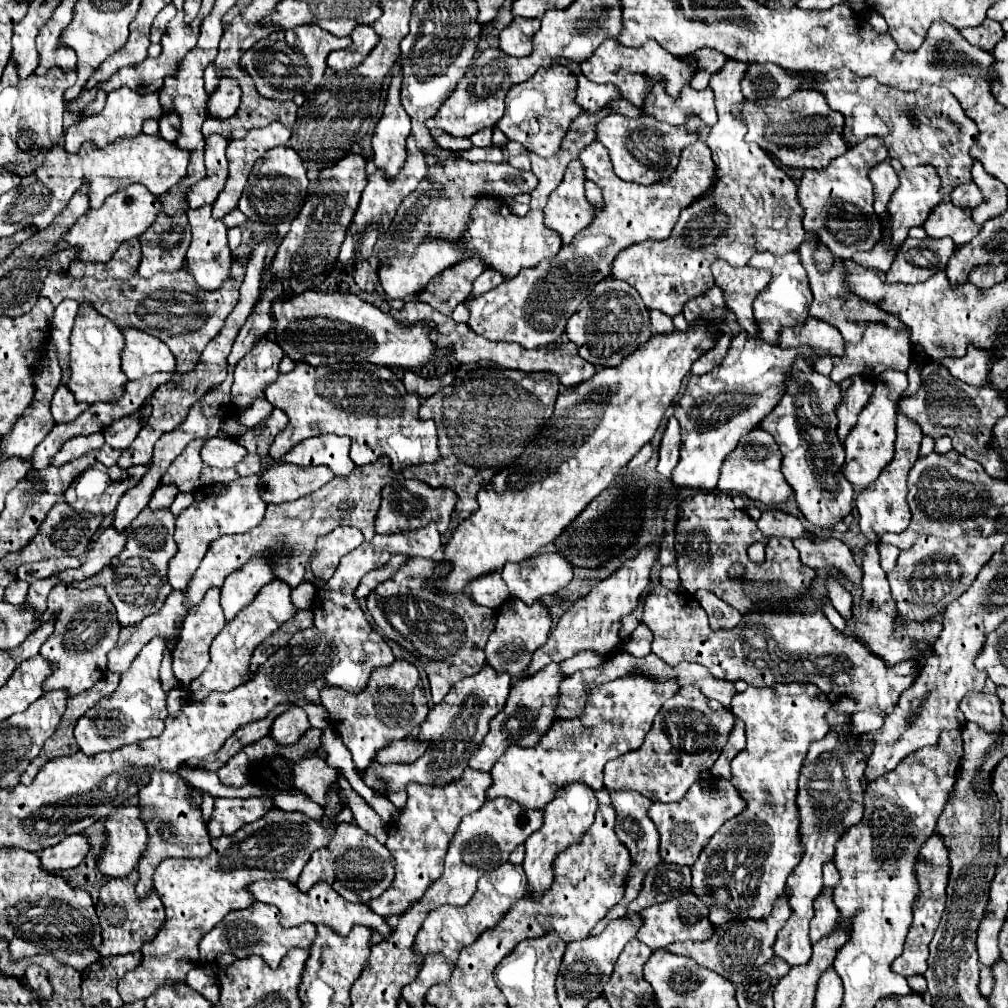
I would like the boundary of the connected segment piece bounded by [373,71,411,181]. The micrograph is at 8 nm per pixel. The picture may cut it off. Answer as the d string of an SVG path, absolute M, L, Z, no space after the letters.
M401 71L393 77L383 117L379 119L373 133L373 163L379 171L385 171L385 177L391 181L403 169L407 149L405 141L411 131L409 115L405 113L399 101L401 89Z

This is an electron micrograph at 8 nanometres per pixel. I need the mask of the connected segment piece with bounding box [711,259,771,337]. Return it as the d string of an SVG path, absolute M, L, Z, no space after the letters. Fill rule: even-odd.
M725 261L713 263L713 277L715 283L721 287L727 307L735 313L737 323L747 331L749 337L759 335L759 323L753 317L751 303L753 299L767 287L767 281L771 275L767 271L755 271L749 267L743 267L747 271L747 277L741 275L741 269L729 269ZM727 287L727 289L725 289Z

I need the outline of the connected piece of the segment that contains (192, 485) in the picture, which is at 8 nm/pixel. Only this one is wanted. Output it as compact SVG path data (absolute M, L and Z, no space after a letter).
M197 439L191 441L183 453L171 463L171 467L167 469L167 473L163 475L163 481L169 483L173 481L179 491L195 491L199 487L199 475L203 469L203 461L201 461L201 447L205 445L207 439Z

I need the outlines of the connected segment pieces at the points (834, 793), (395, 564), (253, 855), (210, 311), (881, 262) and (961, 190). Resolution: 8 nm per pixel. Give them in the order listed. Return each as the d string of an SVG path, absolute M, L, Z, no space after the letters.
M857 745L855 753L847 753L845 747L831 749L823 753L817 761L805 763L799 775L799 839L805 849L801 863L787 879L785 895L791 907L791 917L777 933L773 953L783 959L789 967L805 965L811 957L811 941L809 941L809 921L813 919L813 901L823 889L823 865L833 861L835 845L841 835L855 823L863 819L863 783L861 773L865 771L865 757L869 757L869 749L861 749Z
M397 555L397 557L391 557L391 561L389 561L387 565L369 571L369 573L361 579L361 583L359 583L357 591L355 591L355 597L357 597L359 601L363 601L363 599L365 599L365 597L367 597L367 595L369 595L381 581L393 577L393 573L399 569L399 565L405 563L405 559L407 559L405 555Z
M333 785L327 791L325 813L321 821L309 819L299 811L283 811L273 807L255 823L241 827L235 835L211 839L213 851L205 859L165 859L153 877L155 891L165 907L165 925L159 929L153 941L145 945L145 963L135 971L125 973L119 981L119 995L125 1003L147 999L163 981L185 983L189 969L199 963L199 941L209 933L229 911L247 909L255 903L255 897L247 891L253 881L259 879L285 879L297 883L305 861L315 849L323 849L333 839L335 823L331 821L345 801L339 797L339 789Z
M185 269L171 275L159 273L151 279L141 279L135 275L125 285L117 285L117 281L97 281L91 277L77 279L69 273L59 273L45 277L39 296L48 298L54 307L62 299L75 299L79 305L89 303L97 313L111 319L119 329L135 327L155 335L173 349L179 373L187 373L197 365L201 351L221 331L225 317L239 301L239 291L231 281L213 293L205 293L203 289L197 289L197 283Z
M875 245L873 251L869 251L867 255L853 255L851 261L855 261L859 267L863 265L865 269L879 269L879 271L887 271L889 265L893 263L893 259L889 257L889 253L881 247L881 245Z
M969 183L969 185L959 185L959 187L949 195L949 199L951 199L957 207L975 209L975 207L983 201L983 195L981 195L981 191L977 189L975 183Z

